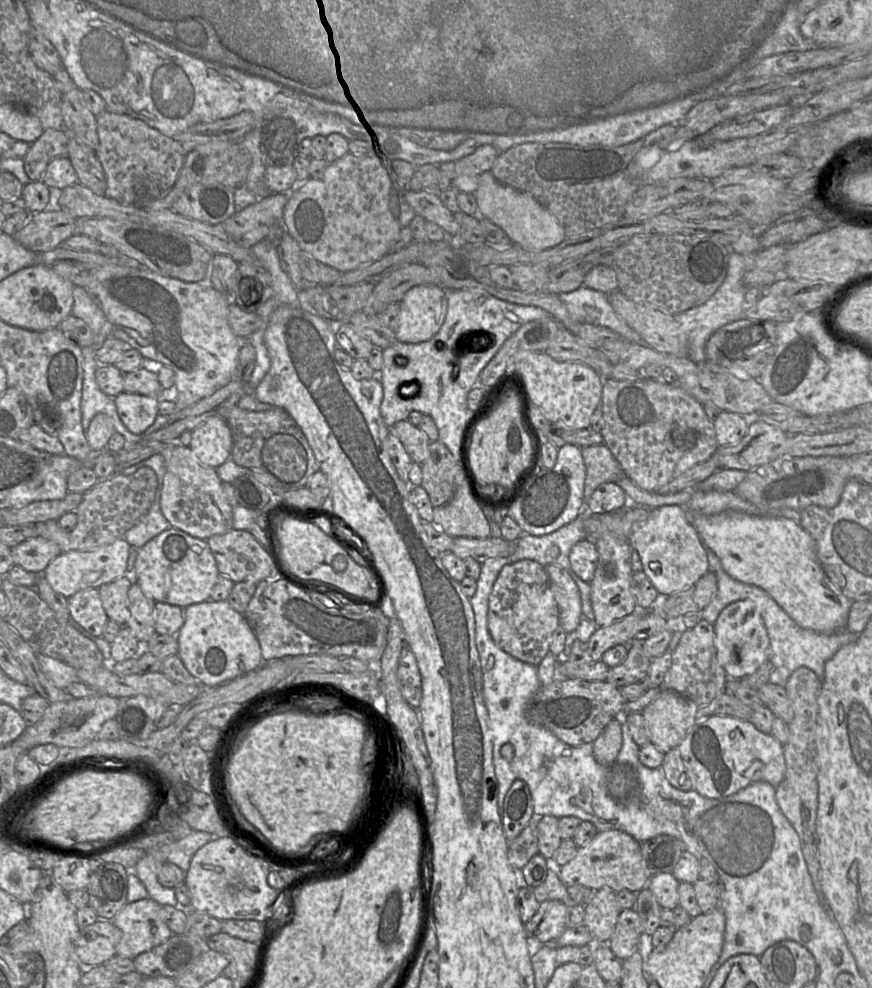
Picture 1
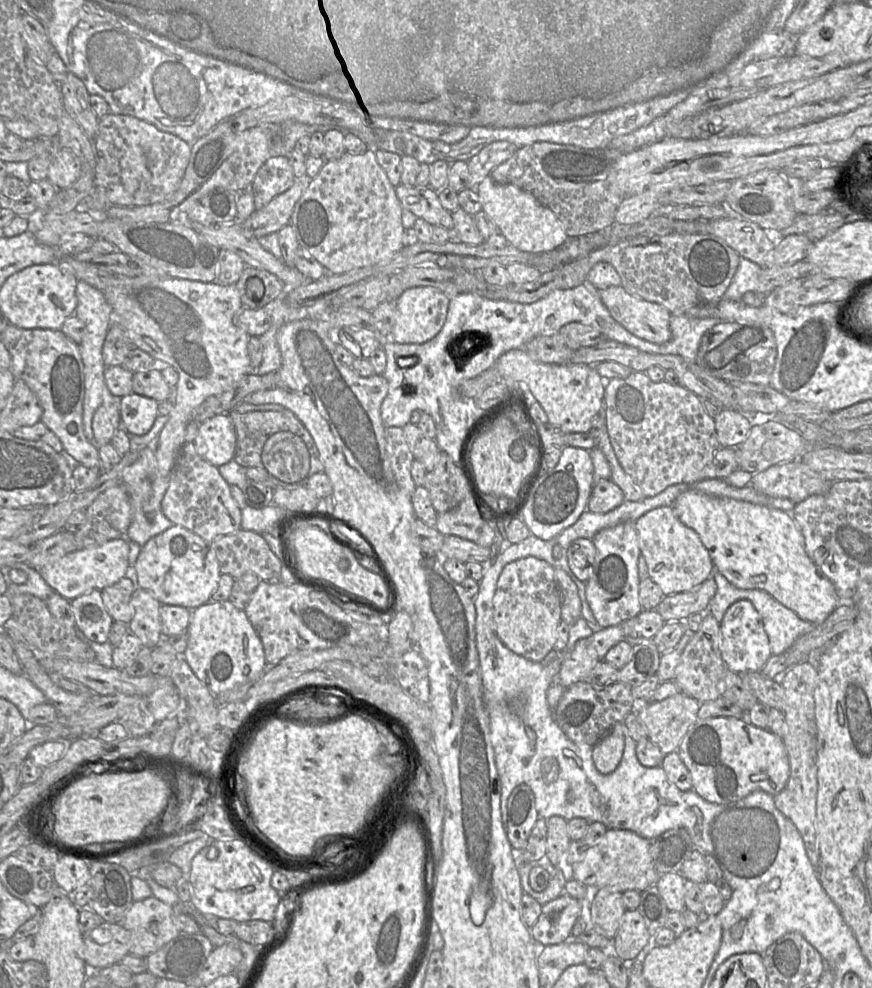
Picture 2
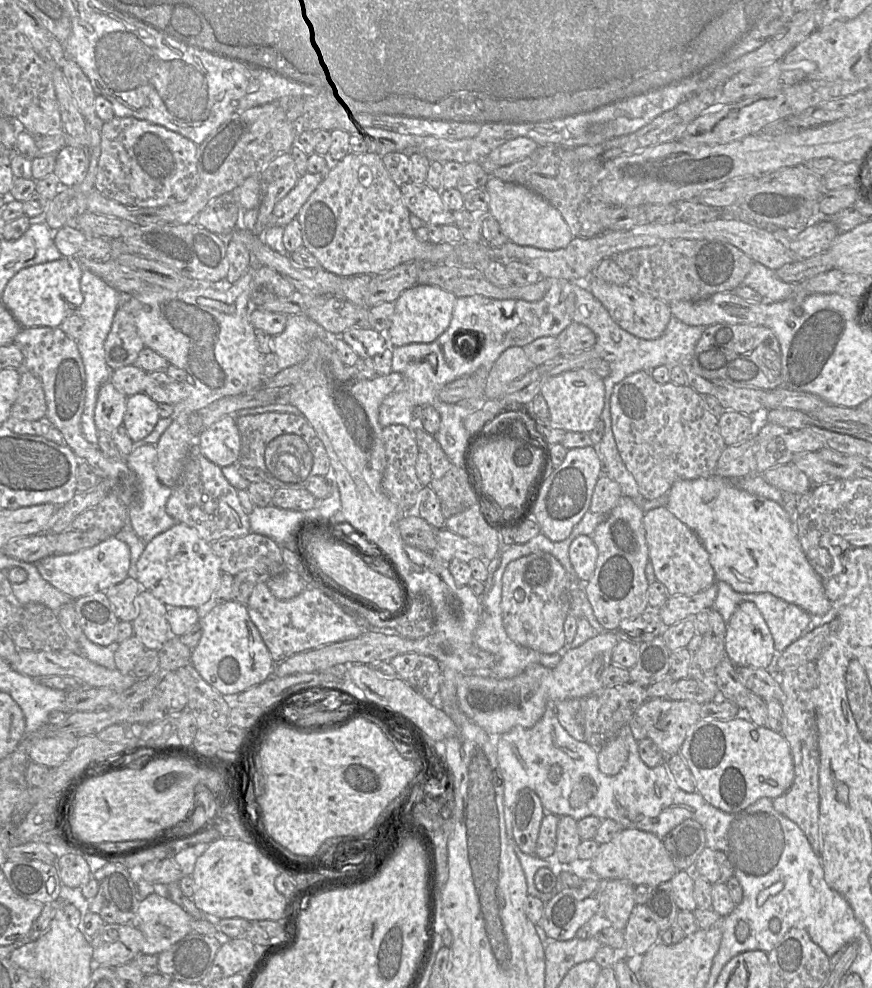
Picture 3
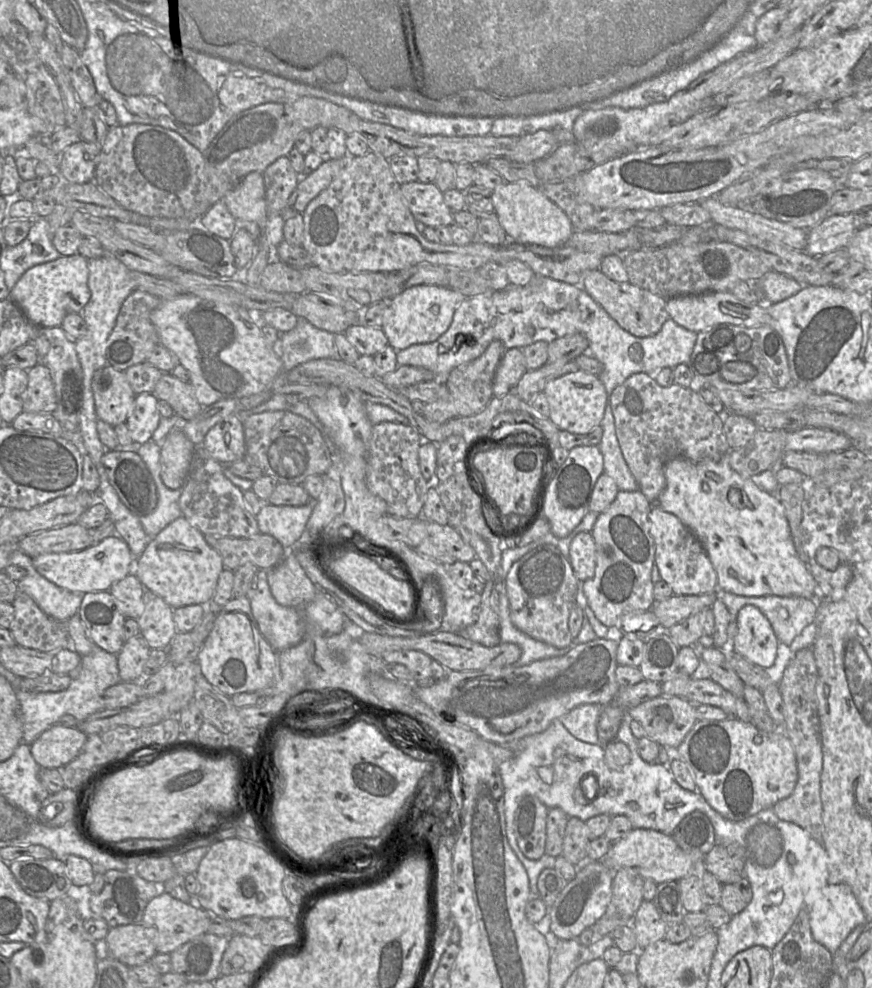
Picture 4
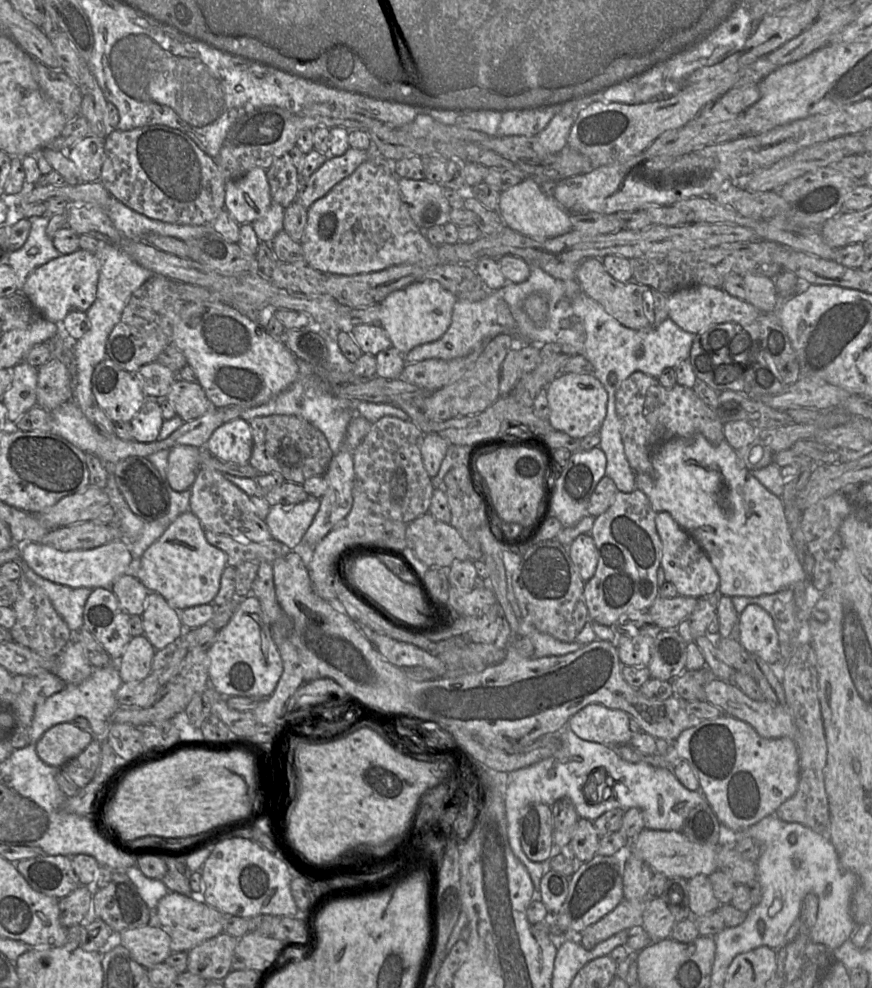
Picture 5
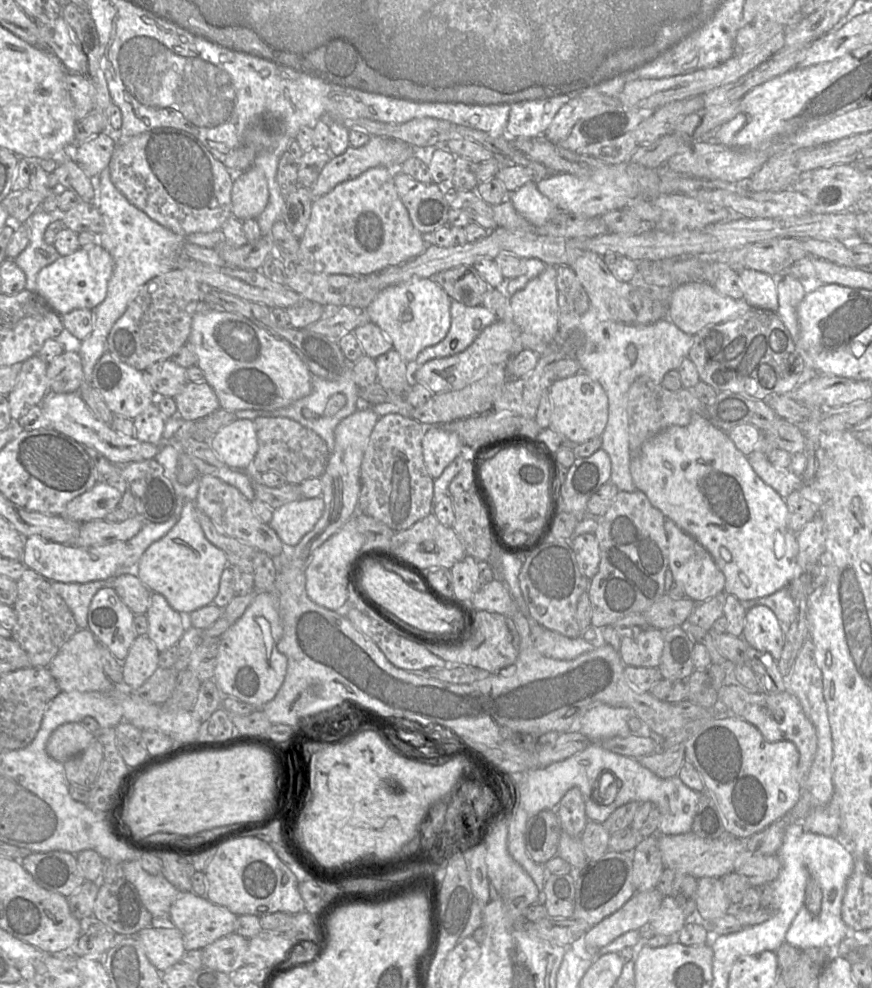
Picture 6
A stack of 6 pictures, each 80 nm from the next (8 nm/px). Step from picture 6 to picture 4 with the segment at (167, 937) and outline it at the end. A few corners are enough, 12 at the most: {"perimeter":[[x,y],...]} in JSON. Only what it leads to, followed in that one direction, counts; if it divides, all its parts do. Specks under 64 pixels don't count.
{"perimeter":[[112,927],[106,953],[128,967],[157,953],[157,930]]}

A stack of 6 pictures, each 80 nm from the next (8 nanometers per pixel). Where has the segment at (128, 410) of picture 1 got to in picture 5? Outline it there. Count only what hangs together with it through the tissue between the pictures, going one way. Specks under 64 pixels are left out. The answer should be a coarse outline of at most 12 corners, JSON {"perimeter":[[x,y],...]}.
{"perimeter":[[146,398],[130,421],[133,440],[156,441],[163,421],[157,400]]}

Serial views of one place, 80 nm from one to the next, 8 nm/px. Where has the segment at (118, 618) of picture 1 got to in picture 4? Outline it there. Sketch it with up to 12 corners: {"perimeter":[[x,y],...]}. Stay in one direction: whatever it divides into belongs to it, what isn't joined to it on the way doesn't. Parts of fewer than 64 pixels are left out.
{"perimeter":[[135,575],[109,592],[126,618],[141,616],[145,588]]}

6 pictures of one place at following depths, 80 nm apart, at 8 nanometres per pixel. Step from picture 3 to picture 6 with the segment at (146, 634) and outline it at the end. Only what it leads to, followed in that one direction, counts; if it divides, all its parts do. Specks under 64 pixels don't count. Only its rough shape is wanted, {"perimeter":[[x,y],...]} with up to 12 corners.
{"perimeter":[[152,593],[147,635],[159,652],[177,645],[182,618],[163,595]]}

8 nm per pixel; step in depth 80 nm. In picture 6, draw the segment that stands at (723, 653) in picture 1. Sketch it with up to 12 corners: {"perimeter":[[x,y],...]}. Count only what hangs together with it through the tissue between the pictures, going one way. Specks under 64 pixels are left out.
{"perimeter":[[767,606],[747,610],[742,637],[780,659],[785,634]]}

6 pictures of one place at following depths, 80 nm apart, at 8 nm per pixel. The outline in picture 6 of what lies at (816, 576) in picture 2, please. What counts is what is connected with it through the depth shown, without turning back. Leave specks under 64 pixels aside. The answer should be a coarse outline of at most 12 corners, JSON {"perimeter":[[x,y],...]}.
{"perimeter":[[706,415],[632,455],[637,490],[710,553],[722,593],[787,587],[785,499]]}

